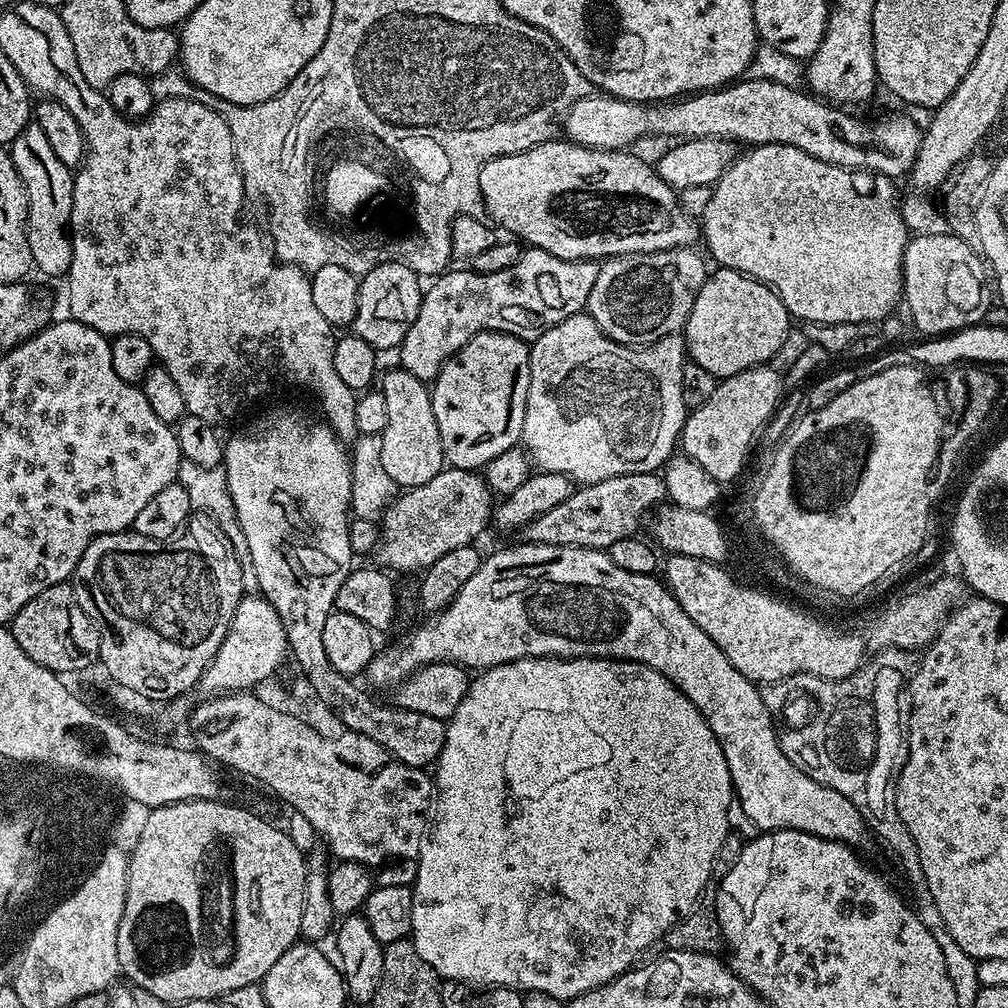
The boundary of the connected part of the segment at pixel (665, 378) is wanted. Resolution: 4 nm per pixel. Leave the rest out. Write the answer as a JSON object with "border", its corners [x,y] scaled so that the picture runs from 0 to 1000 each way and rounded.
{"border":[[[582,309],[563,313],[549,325],[543,325],[533,337],[527,338],[524,346],[526,355],[526,387],[522,391],[522,411],[518,419],[516,436],[518,443],[524,449],[524,455],[537,468],[549,468],[563,473],[564,477],[578,482],[597,478],[601,474],[633,470],[634,468],[651,468],[658,465],[664,452],[672,445],[675,428],[679,425],[681,402],[677,395],[677,367],[681,360],[681,346],[678,332],[659,333],[638,343],[624,343],[607,337],[589,319]]]}

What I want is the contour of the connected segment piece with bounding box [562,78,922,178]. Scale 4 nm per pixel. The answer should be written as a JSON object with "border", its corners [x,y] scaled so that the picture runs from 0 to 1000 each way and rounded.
{"border":[[[735,77],[725,83],[719,83],[716,87],[707,87],[705,91],[691,91],[689,93],[680,94],[678,97],[672,98],[670,101],[659,101],[654,105],[648,105],[643,101],[628,101],[626,99],[614,99],[612,95],[604,95],[602,93],[584,93],[576,97],[573,101],[569,101],[569,105],[563,108],[558,116],[558,127],[560,123],[559,134],[566,139],[568,143],[576,143],[582,147],[610,147],[612,149],[623,149],[628,146],[630,139],[635,139],[638,135],[671,135],[675,139],[691,139],[692,137],[712,137],[713,139],[724,139],[733,141],[738,145],[749,145],[752,143],[779,143],[780,145],[788,145],[792,149],[796,149],[800,153],[804,153],[804,157],[812,157],[820,163],[826,163],[832,167],[843,167],[846,169],[860,168],[862,171],[874,171],[876,175],[884,175],[892,177],[892,175],[900,176],[904,172],[907,161],[911,157],[913,149],[913,137],[915,134],[914,124],[909,124],[901,115],[877,115],[874,119],[869,119],[864,123],[861,119],[852,119],[849,115],[844,115],[844,110],[838,109],[836,106],[828,105],[823,101],[811,97],[809,94],[803,93],[801,90],[794,91],[793,86],[773,83],[771,80],[752,79],[747,77]]]}

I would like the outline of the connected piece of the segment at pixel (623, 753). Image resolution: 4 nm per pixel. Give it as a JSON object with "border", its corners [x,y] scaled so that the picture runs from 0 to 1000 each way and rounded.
{"border":[[[523,651],[523,652],[522,652],[522,653],[518,653],[518,654],[517,654],[517,655],[511,655],[511,656],[510,656],[510,657],[502,657],[502,658],[501,658],[501,659],[495,659],[495,660],[494,660],[494,661],[490,661],[490,662],[489,662],[489,663],[482,663],[482,664],[479,664],[479,666],[477,666],[477,667],[476,667],[476,668],[475,668],[475,670],[473,670],[473,671],[476,671],[476,672],[474,672],[474,673],[473,673],[473,675],[472,675],[472,672],[471,672],[471,674],[469,674],[469,675],[468,675],[468,676],[467,676],[467,678],[465,678],[465,680],[464,680],[464,684],[463,684],[463,685],[462,685],[462,692],[458,692],[458,696],[457,696],[457,698],[455,698],[455,700],[454,700],[454,704],[450,704],[450,708],[449,708],[449,709],[448,709],[448,711],[446,711],[446,712],[445,712],[445,713],[444,713],[444,715],[443,715],[443,716],[442,716],[442,721],[441,721],[441,723],[440,723],[440,739],[439,739],[439,740],[438,740],[438,744],[438,744],[438,745],[437,745],[437,751],[436,751],[436,752],[434,752],[434,753],[433,753],[433,757],[432,757],[432,759],[431,759],[431,816],[430,816],[430,817],[429,817],[429,818],[428,818],[428,821],[427,821],[427,824],[426,824],[426,825],[425,825],[425,826],[424,826],[424,829],[423,829],[423,832],[422,832],[422,834],[421,834],[421,837],[420,837],[420,838],[419,838],[419,839],[418,839],[418,840],[417,840],[417,854],[416,854],[416,855],[415,855],[415,863],[414,863],[414,864],[413,864],[413,871],[412,871],[412,873],[410,873],[410,874],[409,874],[409,876],[408,876],[408,878],[407,878],[407,880],[408,880],[408,883],[409,883],[409,927],[408,927],[408,930],[407,930],[407,932],[408,932],[408,935],[409,935],[409,937],[410,937],[410,938],[411,938],[411,939],[413,939],[413,941],[414,941],[414,942],[415,942],[415,946],[419,946],[419,950],[420,950],[420,951],[421,951],[421,953],[423,953],[423,954],[424,954],[424,956],[425,956],[425,957],[427,957],[427,958],[428,958],[428,959],[429,959],[429,960],[430,960],[430,962],[432,962],[432,964],[433,964],[433,966],[434,966],[434,968],[436,968],[436,969],[438,969],[438,970],[439,970],[439,971],[440,971],[440,972],[441,972],[441,973],[444,973],[444,974],[459,974],[459,975],[460,975],[460,976],[461,976],[461,977],[464,977],[464,978],[472,978],[472,977],[468,977],[468,976],[484,976],[484,977],[480,977],[480,978],[491,978],[491,979],[494,979],[494,980],[511,980],[511,981],[513,981],[513,982],[515,982],[515,983],[516,983],[516,984],[517,984],[517,985],[520,985],[520,986],[523,986],[523,985],[525,985],[525,984],[537,984],[537,985],[538,985],[538,986],[546,986],[546,987],[547,987],[547,988],[549,988],[549,989],[550,989],[550,990],[554,990],[554,991],[555,991],[555,992],[559,992],[559,993],[561,993],[561,994],[563,994],[563,993],[565,993],[565,992],[567,992],[567,991],[568,991],[568,990],[570,990],[570,989],[571,989],[571,988],[572,988],[572,987],[573,987],[573,986],[581,986],[581,982],[589,982],[589,981],[590,981],[590,980],[592,980],[592,979],[593,979],[593,978],[597,978],[597,977],[598,977],[598,976],[600,976],[600,975],[601,975],[601,974],[605,974],[605,973],[606,973],[606,972],[608,972],[608,971],[609,971],[609,970],[613,970],[613,969],[614,969],[614,968],[615,968],[615,967],[616,967],[616,966],[618,966],[618,964],[621,964],[621,963],[624,963],[624,961],[626,961],[626,960],[627,960],[627,959],[628,959],[628,957],[630,957],[630,956],[631,956],[631,955],[632,955],[632,953],[634,953],[634,952],[631,952],[631,951],[633,951],[633,950],[634,950],[634,948],[635,948],[635,947],[637,947],[637,946],[638,946],[638,944],[639,944],[639,943],[641,943],[641,942],[642,942],[642,940],[643,940],[643,939],[645,939],[645,938],[646,938],[646,937],[647,937],[647,936],[649,936],[649,935],[650,935],[650,933],[651,933],[651,932],[653,932],[653,931],[654,931],[654,929],[655,929],[655,932],[656,932],[656,930],[658,930],[658,929],[659,929],[659,928],[660,928],[660,927],[662,927],[662,925],[663,925],[663,924],[665,924],[665,922],[666,922],[666,921],[668,921],[668,920],[669,920],[669,918],[670,918],[670,917],[671,917],[671,916],[672,916],[672,915],[674,915],[674,913],[676,913],[676,911],[678,911],[678,910],[680,910],[680,909],[683,909],[683,908],[684,908],[684,907],[685,907],[685,906],[687,906],[687,904],[688,904],[688,903],[688,903],[688,902],[689,902],[689,901],[690,901],[690,900],[691,900],[691,898],[693,898],[693,897],[690,897],[690,896],[692,896],[692,895],[693,895],[693,893],[694,893],[694,888],[696,888],[696,887],[697,887],[697,885],[698,885],[698,880],[700,880],[700,879],[701,879],[701,877],[702,877],[702,872],[704,872],[704,871],[705,871],[705,869],[706,869],[706,860],[708,860],[708,859],[709,859],[709,857],[710,857],[710,848],[712,848],[712,847],[713,847],[713,845],[714,845],[714,840],[716,840],[716,839],[717,839],[717,837],[718,837],[718,832],[720,832],[720,831],[721,831],[721,829],[722,829],[722,805],[724,805],[724,804],[725,804],[725,802],[728,802],[728,787],[727,787],[727,784],[726,784],[726,773],[725,773],[725,772],[724,772],[724,760],[720,760],[720,748],[716,748],[716,740],[712,740],[712,732],[708,732],[708,724],[704,724],[704,720],[703,720],[703,719],[702,719],[702,717],[701,717],[701,716],[700,716],[700,712],[696,712],[696,708],[695,708],[695,707],[694,707],[694,705],[693,705],[693,704],[692,704],[692,703],[690,703],[690,701],[689,701],[689,700],[688,700],[688,696],[685,696],[685,692],[681,692],[681,688],[677,688],[677,688],[676,688],[676,687],[675,687],[675,685],[674,685],[674,683],[672,683],[672,682],[671,682],[671,680],[669,680],[669,679],[666,679],[666,677],[665,677],[665,676],[663,676],[663,675],[662,675],[662,673],[661,673],[661,672],[660,672],[660,671],[658,671],[658,670],[657,670],[657,669],[653,669],[653,665],[649,665],[649,664],[648,664],[648,663],[646,663],[646,662],[645,662],[645,661],[641,661],[641,660],[640,660],[640,659],[634,659],[634,658],[633,658],[633,657],[629,657],[629,656],[628,656],[628,655],[592,655],[592,654],[591,654],[591,652],[590,652],[590,651],[570,651],[570,652],[569,652],[569,654],[567,654],[567,655],[558,655],[558,654],[556,654],[556,652],[555,652],[555,651]]]}

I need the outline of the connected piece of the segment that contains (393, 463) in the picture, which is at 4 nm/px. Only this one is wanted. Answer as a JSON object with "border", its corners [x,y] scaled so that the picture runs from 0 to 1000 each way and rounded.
{"border":[[[393,363],[391,367],[378,372],[377,388],[383,397],[383,427],[378,430],[380,435],[379,447],[377,449],[379,462],[383,470],[391,475],[395,484],[404,486],[413,484],[422,478],[427,478],[431,472],[438,468],[442,462],[440,447],[438,446],[438,431],[435,428],[435,419],[432,418],[430,399],[426,384],[405,368]]]}

